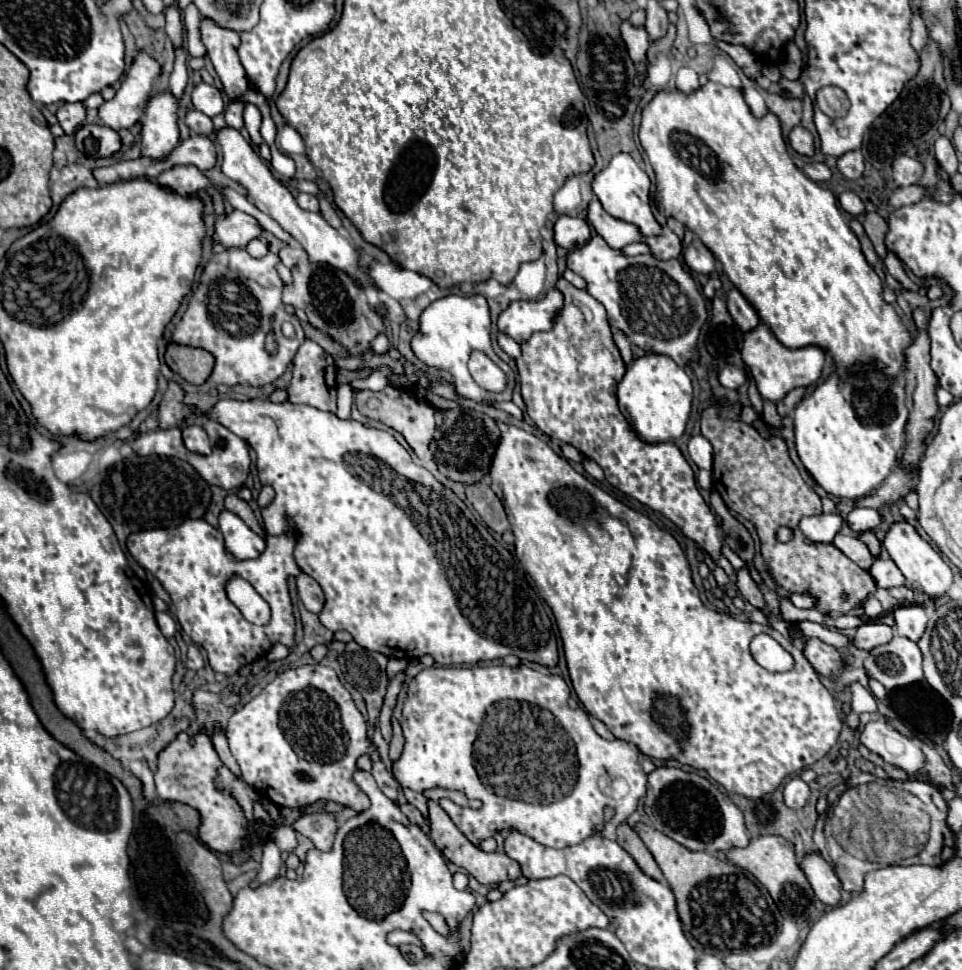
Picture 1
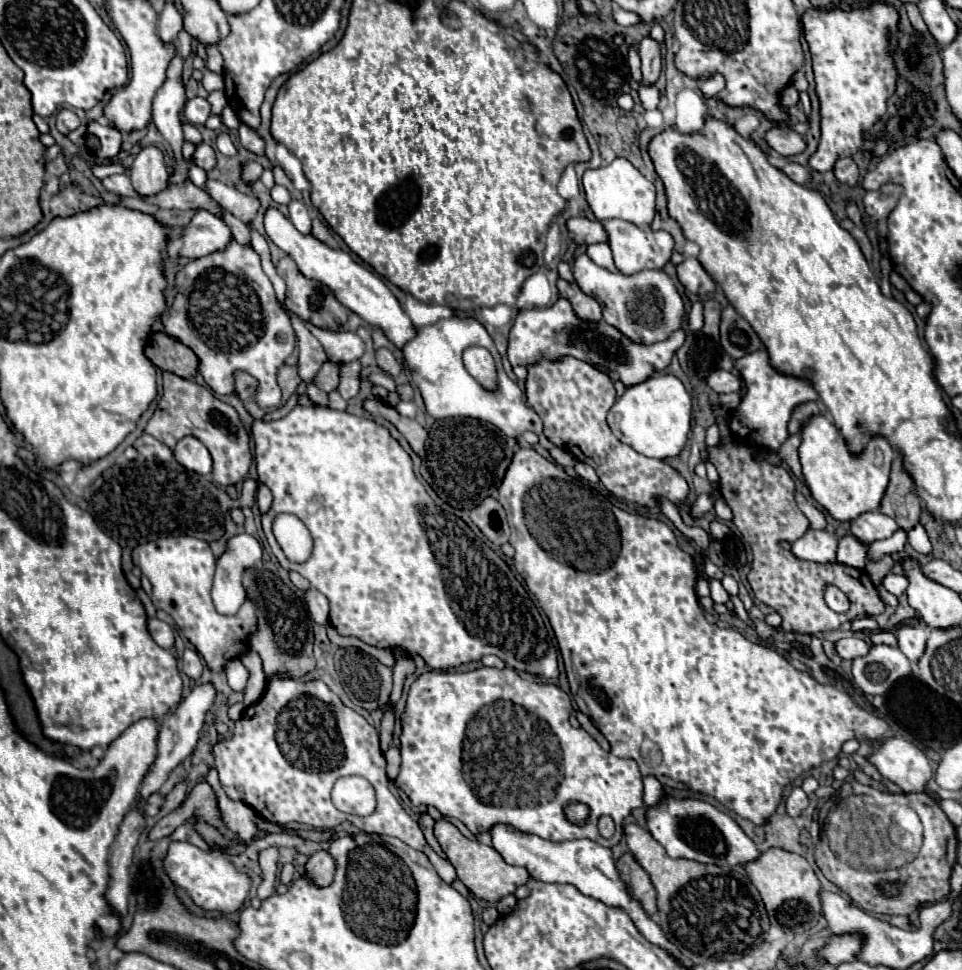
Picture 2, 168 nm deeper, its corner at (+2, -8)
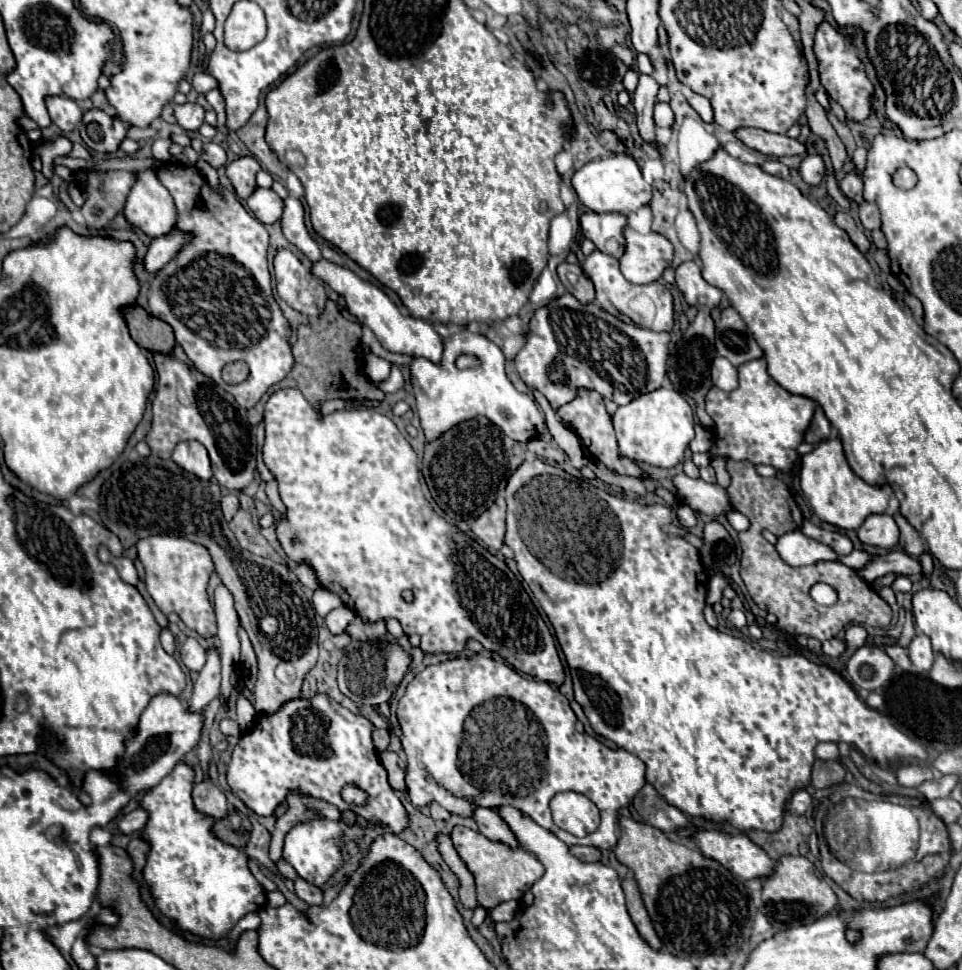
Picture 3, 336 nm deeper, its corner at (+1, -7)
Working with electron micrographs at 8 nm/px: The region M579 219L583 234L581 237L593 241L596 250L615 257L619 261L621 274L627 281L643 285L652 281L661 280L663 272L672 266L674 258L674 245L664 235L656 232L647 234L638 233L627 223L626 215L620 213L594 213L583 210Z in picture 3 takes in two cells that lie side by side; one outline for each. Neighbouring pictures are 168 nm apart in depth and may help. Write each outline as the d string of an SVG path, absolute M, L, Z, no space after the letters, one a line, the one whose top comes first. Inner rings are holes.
M583 210L579 219L583 234L581 237L593 241L596 250L619 259L624 252L622 230L628 225L626 215L620 213L594 213Z
M629 224L622 230L622 236L624 252L618 261L623 277L637 285L661 280L663 272L672 266L671 241L656 232L638 233Z

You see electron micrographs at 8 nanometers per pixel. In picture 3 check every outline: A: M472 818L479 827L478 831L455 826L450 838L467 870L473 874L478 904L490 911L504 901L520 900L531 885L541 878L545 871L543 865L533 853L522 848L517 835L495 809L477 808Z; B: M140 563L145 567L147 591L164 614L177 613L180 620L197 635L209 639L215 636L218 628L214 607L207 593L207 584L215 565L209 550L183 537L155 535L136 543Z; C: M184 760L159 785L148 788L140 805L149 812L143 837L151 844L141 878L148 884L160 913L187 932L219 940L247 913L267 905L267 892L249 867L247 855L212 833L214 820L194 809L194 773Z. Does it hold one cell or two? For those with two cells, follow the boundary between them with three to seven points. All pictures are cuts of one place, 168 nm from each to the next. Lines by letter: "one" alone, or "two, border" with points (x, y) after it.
A: two, border (477, 831), (494, 842), (502, 842), (512, 848), (521, 848)
B: one
C: one

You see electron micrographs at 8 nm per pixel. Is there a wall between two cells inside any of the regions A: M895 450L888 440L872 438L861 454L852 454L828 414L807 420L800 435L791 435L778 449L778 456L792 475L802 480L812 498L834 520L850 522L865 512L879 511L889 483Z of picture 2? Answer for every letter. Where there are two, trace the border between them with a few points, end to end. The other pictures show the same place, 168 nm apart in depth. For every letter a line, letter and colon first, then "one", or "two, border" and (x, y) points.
A: two, border (799, 435), (800, 443), (797, 451), (802, 479)

